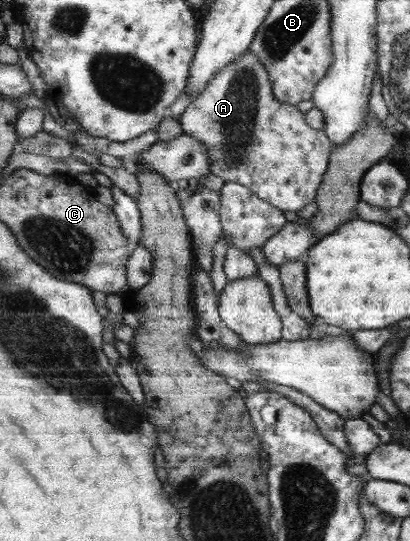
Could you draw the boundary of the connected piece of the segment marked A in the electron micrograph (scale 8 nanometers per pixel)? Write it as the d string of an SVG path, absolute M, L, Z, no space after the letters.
M246 52L246 55L240 57L238 61L234 61L230 67L226 67L224 71L220 71L209 86L205 88L205 91L194 101L189 104L183 114L180 117L182 132L189 134L196 140L199 140L203 146L205 146L205 153L209 158L210 172L216 176L219 176L224 182L235 182L246 185L246 188L251 188L262 200L272 204L274 207L283 210L284 212L300 212L302 208L306 208L308 204L314 202L317 196L318 187L321 186L321 180L326 170L326 156L329 156L330 146L332 141L328 142L329 137L324 136L321 129L310 128L310 125L306 122L305 112L302 112L297 105L284 104L281 100L277 99L274 94L273 84L270 80L270 75L266 71L266 67L258 61L258 57L252 54L252 52Z

